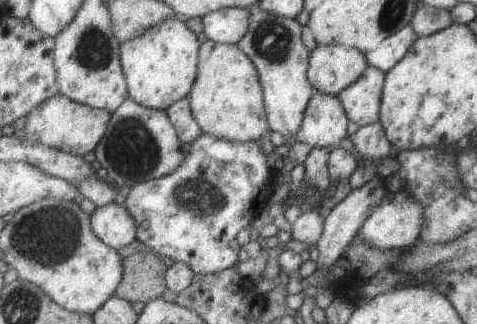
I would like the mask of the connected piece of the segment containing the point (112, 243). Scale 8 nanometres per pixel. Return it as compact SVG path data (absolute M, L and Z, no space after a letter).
M111 201L98 207L91 216L93 230L110 247L120 249L137 240L137 221L125 204Z

